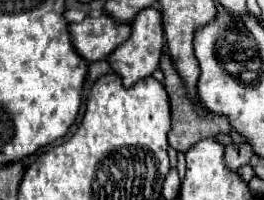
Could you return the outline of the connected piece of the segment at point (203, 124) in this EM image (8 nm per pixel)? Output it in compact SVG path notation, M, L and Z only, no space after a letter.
M164 52L164 56L162 56L160 68L162 68L164 76L166 76L164 86L166 86L166 92L168 92L168 96L170 96L170 104L172 104L172 130L170 130L168 142L170 142L170 146L172 146L176 152L186 152L192 144L196 144L196 142L202 140L202 138L228 134L228 132L232 130L230 120L228 120L226 116L212 114L212 112L202 112L202 108L188 98L188 94L186 94L186 90L184 90L184 84L182 84L182 80L180 80L178 72L174 70L174 66L172 66L172 62L170 62L170 58L168 58L166 52Z

